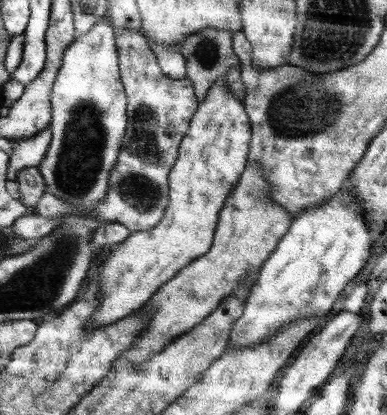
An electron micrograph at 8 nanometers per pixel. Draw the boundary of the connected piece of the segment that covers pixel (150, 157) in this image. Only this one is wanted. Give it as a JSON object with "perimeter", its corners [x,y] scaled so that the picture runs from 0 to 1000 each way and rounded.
{"perimeter":[[[315,72],[297,87],[310,195],[328,231],[328,306],[274,472],[235,518],[253,545],[305,535],[344,561],[388,554],[424,520],[437,484],[434,422],[514,246],[486,188],[444,190],[421,178],[372,84]]]}

